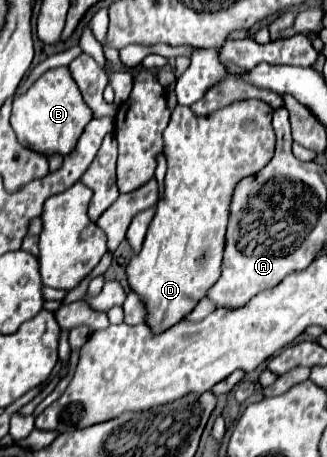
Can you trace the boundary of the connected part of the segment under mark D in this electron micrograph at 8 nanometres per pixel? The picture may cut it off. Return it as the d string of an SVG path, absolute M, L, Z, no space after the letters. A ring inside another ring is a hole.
M243 99L211 113L209 117L197 117L189 107L177 105L173 117L163 131L167 175L165 195L157 203L157 213L147 229L141 251L127 263L127 283L139 295L145 307L145 323L155 335L167 331L183 317L187 317L195 305L207 295L221 275L221 259L225 249L225 229L229 221L229 205L235 185L249 175L257 175L275 153L275 133L271 127L273 109L257 99Z

